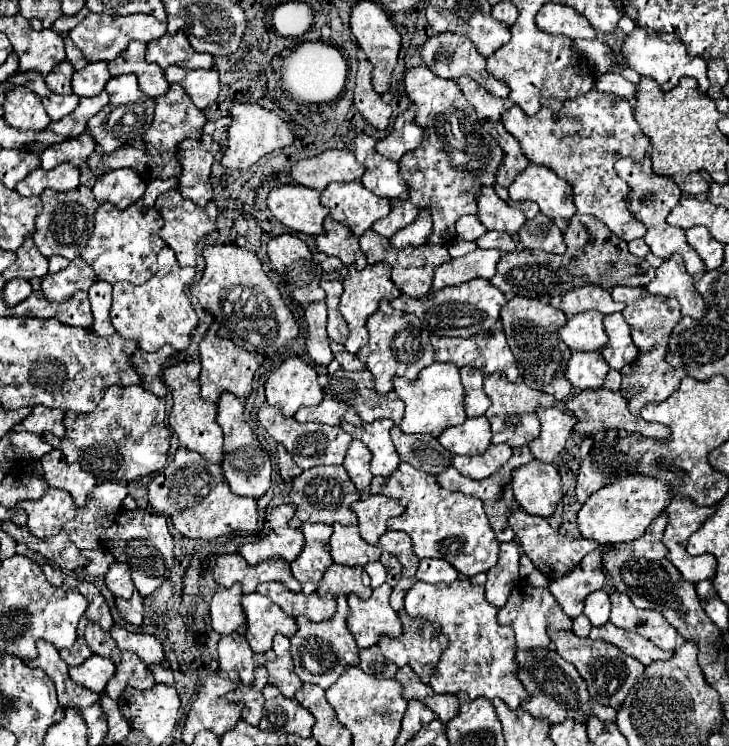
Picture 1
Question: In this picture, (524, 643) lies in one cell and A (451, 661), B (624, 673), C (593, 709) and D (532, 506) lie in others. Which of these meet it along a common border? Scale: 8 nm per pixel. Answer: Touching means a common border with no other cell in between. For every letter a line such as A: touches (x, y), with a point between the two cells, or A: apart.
A: touches (509, 628)
B: touches (556, 629)
C: touches (534, 648)
D: apart

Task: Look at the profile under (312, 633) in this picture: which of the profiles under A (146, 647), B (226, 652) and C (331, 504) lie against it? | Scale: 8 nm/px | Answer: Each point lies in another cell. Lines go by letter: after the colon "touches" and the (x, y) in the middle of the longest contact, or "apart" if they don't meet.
A: apart
B: apart
C: apart

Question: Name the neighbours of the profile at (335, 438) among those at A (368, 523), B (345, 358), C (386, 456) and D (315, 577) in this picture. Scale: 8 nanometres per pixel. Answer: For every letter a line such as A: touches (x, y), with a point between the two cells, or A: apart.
A: apart
B: apart
C: touches (346, 431)
D: apart

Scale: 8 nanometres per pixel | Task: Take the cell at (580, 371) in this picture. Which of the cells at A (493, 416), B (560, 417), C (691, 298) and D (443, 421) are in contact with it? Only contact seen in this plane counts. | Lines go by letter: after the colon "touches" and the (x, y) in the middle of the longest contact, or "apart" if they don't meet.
A: apart
B: apart
C: apart
D: apart

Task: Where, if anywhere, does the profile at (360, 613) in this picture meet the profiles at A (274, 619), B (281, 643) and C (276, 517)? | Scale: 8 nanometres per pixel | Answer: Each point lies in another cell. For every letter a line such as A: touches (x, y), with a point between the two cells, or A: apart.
A: apart
B: apart
C: apart

